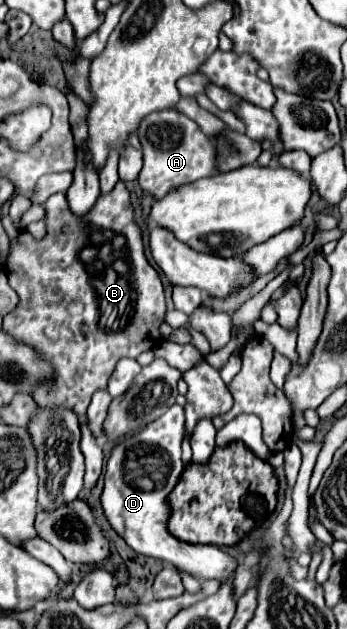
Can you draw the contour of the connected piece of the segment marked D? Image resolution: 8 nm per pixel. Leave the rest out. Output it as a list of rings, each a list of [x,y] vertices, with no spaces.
[[[172,405],[160,419],[152,421],[150,427],[144,427],[142,431],[126,437],[124,441],[120,441],[114,449],[112,455],[108,459],[108,471],[104,477],[104,493],[102,493],[102,507],[104,507],[104,515],[108,517],[110,525],[114,527],[114,531],[140,555],[148,555],[148,557],[156,557],[162,559],[170,565],[174,565],[178,571],[184,571],[196,579],[204,579],[204,581],[220,581],[220,583],[228,583],[236,571],[236,559],[216,547],[208,547],[206,545],[194,545],[194,543],[186,543],[176,539],[174,535],[168,533],[166,523],[168,523],[168,515],[170,515],[170,507],[166,503],[168,493],[174,489],[174,485],[178,483],[180,473],[184,471],[184,463],[180,459],[182,443],[184,437],[184,409],[180,405]]]

